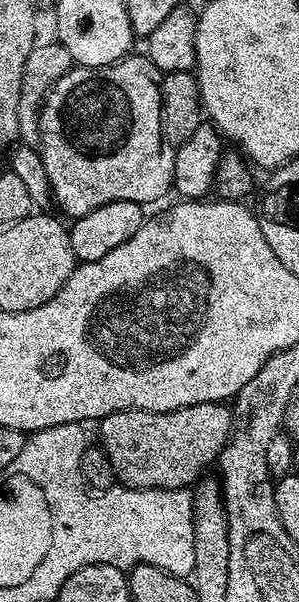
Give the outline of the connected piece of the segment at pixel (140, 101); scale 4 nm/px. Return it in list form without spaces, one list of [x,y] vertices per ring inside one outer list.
[[[131,52],[118,62],[113,62],[107,66],[80,66],[75,65],[64,77],[55,84],[48,92],[46,103],[42,105],[42,115],[40,120],[40,140],[38,146],[44,160],[44,172],[48,172],[48,184],[52,195],[53,205],[59,206],[63,210],[61,213],[67,219],[73,220],[92,212],[92,208],[100,208],[100,204],[112,204],[112,200],[132,200],[149,204],[157,198],[162,198],[166,193],[171,193],[174,184],[174,151],[162,136],[162,71],[152,64],[152,60],[141,53]]]

